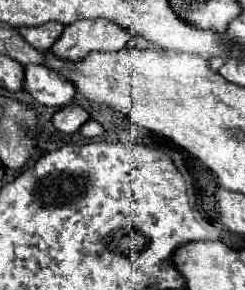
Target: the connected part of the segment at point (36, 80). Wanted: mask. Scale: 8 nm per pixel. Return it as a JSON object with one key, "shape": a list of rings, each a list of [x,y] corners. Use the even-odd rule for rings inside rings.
{"shape":[[[46,65],[24,67],[24,91],[28,91],[38,103],[52,107],[70,105],[76,93],[66,77],[50,71]]]}

